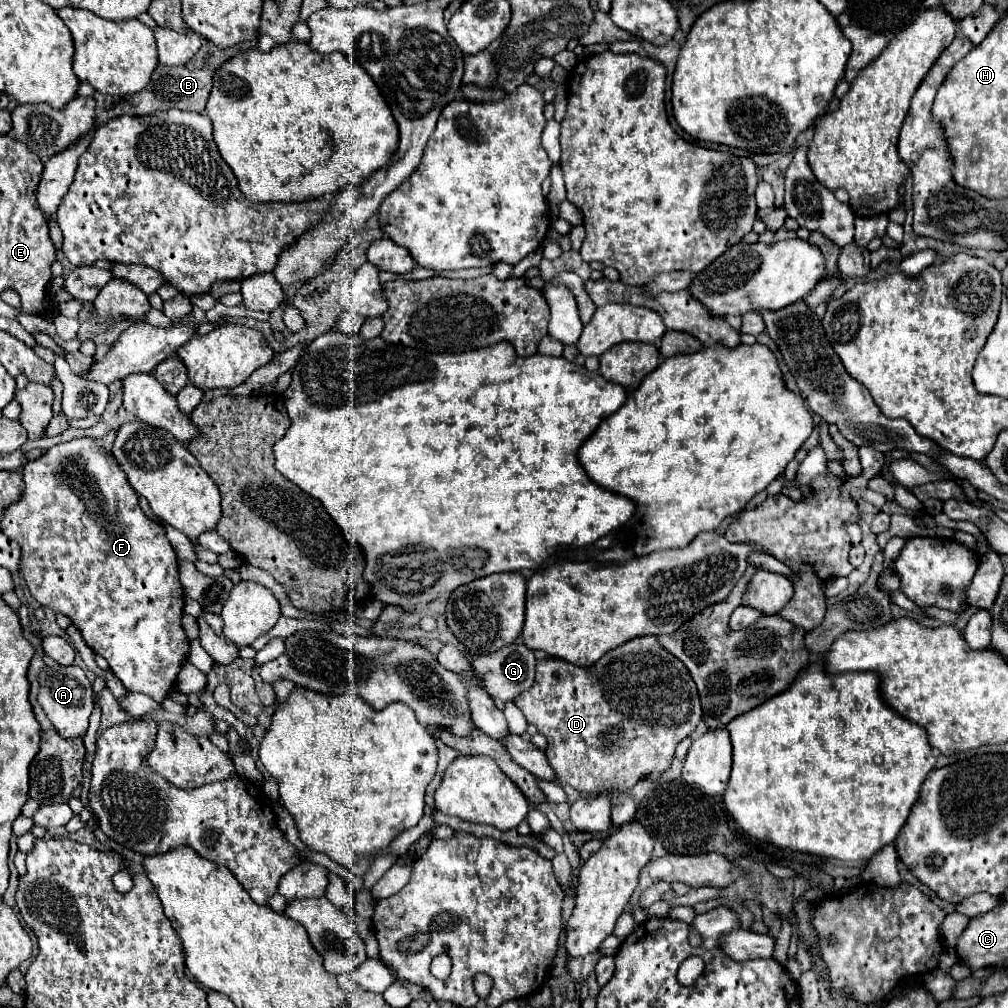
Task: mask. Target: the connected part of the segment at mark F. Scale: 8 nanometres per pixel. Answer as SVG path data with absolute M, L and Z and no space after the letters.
M83 437L83 439L73 439L61 445L55 445L51 449L47 449L45 455L41 455L35 461L29 461L23 467L23 481L25 481L25 493L23 497L13 503L11 507L7 507L3 511L3 519L1 519L1 531L17 541L21 545L21 575L31 591L31 595L43 605L49 607L53 611L59 611L63 615L67 615L73 625L81 631L85 643L101 657L107 659L111 671L115 673L115 677L125 685L127 691L139 691L149 695L151 699L155 699L157 703L161 703L169 691L177 685L177 675L183 667L183 663L189 657L189 639L181 627L181 617L183 617L183 605L185 605L185 595L183 595L183 585L179 583L179 567L177 567L177 555L167 539L165 527L161 523L151 521L141 509L139 509L139 501L135 491L129 487L127 477L123 475L119 463L115 463L115 457L109 455L103 447L99 439L91 439L91 437Z

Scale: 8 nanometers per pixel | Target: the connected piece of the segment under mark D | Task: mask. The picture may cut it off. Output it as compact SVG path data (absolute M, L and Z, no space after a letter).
M635 637L607 651L591 667L577 667L557 657L537 659L535 685L517 695L515 705L547 739L545 753L557 779L583 793L631 793L641 777L665 773L677 743L689 737L703 717L697 687L687 667L667 653L655 637Z

